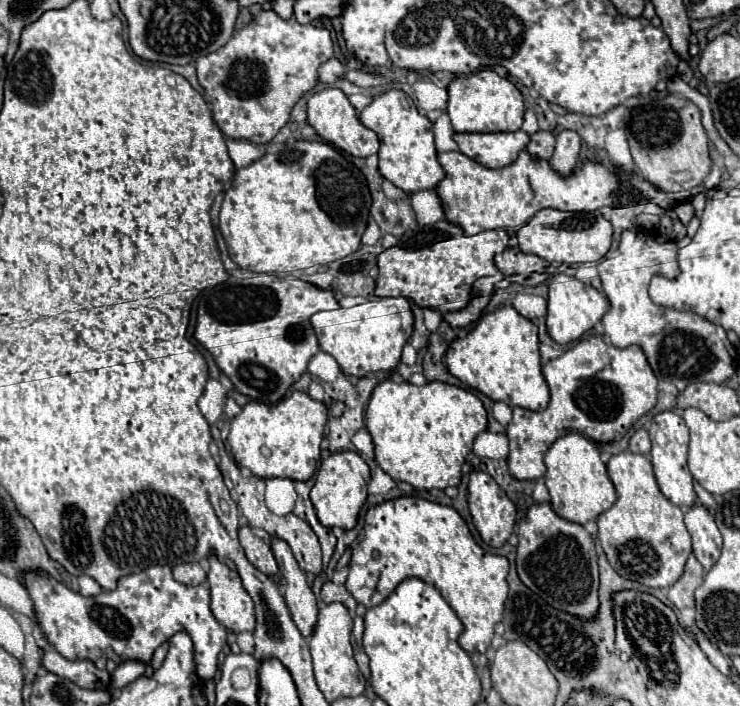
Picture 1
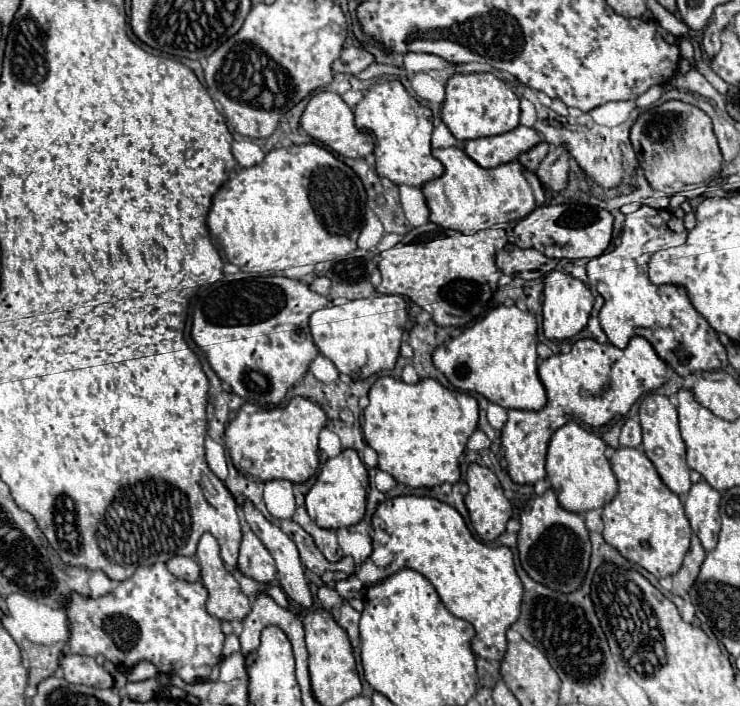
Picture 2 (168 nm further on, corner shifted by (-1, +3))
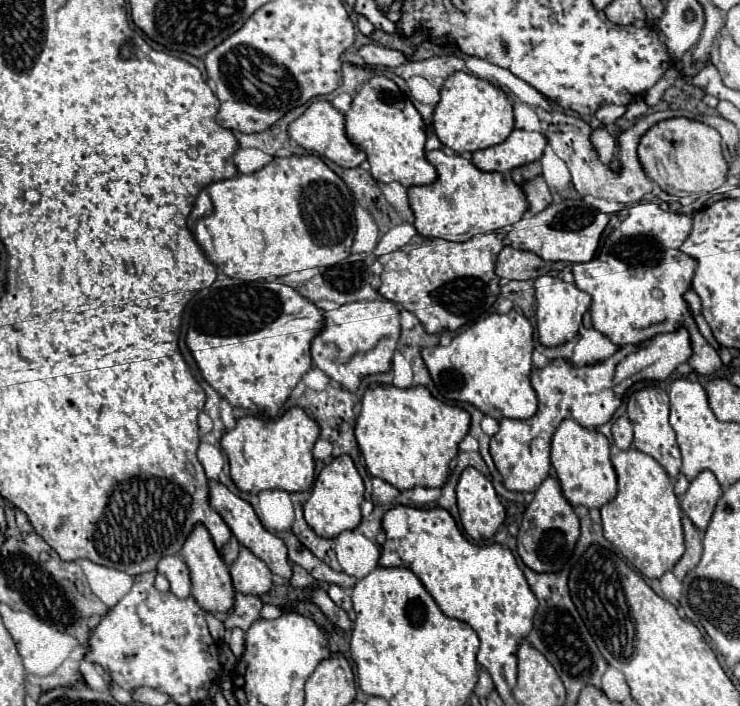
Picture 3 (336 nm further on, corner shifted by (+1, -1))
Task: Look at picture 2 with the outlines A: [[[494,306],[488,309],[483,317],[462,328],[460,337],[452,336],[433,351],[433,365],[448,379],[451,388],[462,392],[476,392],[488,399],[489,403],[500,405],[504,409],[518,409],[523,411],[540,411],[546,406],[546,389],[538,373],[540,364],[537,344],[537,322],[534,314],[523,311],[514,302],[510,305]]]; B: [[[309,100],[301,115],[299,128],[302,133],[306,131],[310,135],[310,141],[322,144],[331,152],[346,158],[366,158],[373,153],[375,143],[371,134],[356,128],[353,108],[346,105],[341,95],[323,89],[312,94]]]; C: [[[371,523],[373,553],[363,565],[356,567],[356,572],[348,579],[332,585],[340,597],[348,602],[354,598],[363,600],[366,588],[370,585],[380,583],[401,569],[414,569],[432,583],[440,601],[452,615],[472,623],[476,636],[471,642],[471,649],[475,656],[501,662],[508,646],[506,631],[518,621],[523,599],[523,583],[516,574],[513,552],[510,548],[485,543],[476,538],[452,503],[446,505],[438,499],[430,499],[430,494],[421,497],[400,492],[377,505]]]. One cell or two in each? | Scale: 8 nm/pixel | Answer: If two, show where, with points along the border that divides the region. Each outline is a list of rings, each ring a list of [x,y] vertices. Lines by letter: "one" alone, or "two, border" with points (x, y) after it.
A: one
B: one
C: one

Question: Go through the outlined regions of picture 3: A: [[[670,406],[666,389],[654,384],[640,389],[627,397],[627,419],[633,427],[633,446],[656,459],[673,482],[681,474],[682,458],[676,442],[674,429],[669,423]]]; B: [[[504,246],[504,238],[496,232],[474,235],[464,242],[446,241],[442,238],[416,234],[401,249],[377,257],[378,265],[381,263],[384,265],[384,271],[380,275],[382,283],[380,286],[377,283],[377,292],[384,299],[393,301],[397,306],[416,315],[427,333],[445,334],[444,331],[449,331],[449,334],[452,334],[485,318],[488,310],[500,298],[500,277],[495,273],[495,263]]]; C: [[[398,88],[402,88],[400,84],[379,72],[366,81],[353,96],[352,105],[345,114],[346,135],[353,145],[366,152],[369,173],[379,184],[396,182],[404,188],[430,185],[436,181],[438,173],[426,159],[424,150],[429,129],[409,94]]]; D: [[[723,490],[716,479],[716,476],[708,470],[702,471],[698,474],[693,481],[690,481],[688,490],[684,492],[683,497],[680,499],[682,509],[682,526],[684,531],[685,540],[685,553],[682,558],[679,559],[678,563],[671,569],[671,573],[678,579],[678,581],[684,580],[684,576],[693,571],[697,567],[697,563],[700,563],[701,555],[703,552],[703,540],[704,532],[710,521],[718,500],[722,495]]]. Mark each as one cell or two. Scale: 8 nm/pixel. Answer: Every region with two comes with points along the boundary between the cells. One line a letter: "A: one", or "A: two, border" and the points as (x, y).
A: one
B: one
C: one
D: two, border (683, 514), (693, 524), (703, 532)

